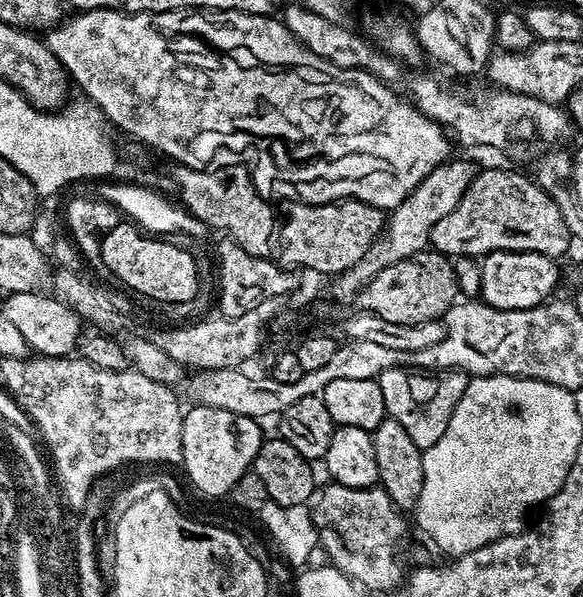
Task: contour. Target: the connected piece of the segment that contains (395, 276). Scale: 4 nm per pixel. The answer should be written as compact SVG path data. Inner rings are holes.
M428 249L377 272L377 276L373 276L373 280L369 280L369 284L359 291L357 306L359 310L368 310L369 313L381 316L381 320L389 320L392 324L412 326L442 319L459 297L452 259Z

